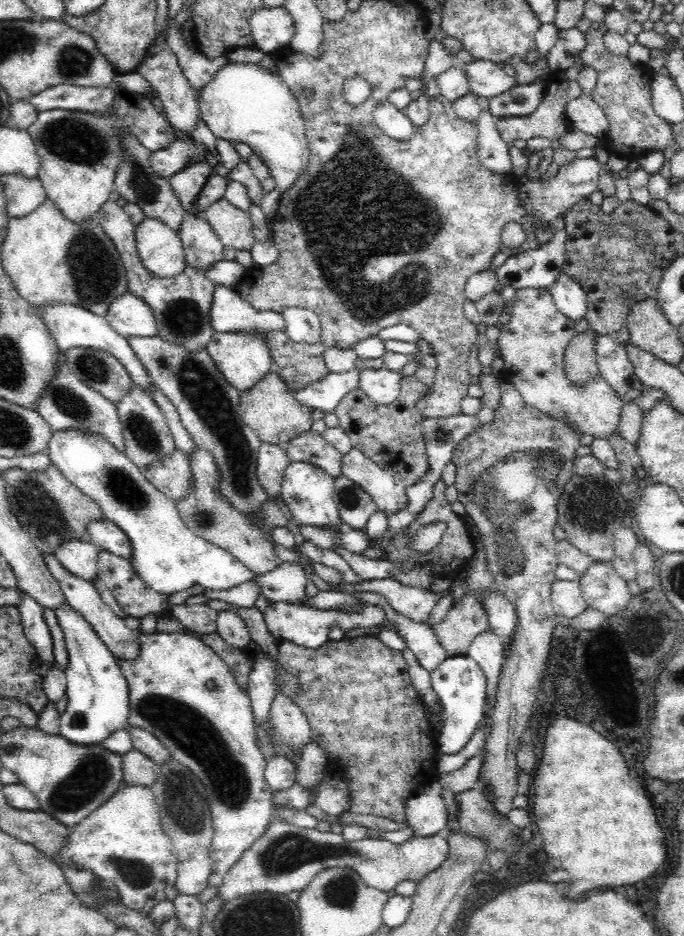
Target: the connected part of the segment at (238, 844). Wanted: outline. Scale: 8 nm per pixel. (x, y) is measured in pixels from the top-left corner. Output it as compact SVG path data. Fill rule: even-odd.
M139 627L135 636L138 641L136 658L116 658L128 683L128 724L154 735L171 752L172 758L190 769L204 785L215 835L210 848L212 869L207 887L216 889L230 866L264 834L275 808L274 791L265 779L267 762L256 745L251 700L246 691L236 685L224 661L196 634L146 632Z

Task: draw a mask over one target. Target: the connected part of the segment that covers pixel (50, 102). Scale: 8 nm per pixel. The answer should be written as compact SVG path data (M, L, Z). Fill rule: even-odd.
M61 84L32 95L28 100L39 113L60 108L106 114L108 110L112 112L110 104L114 102L114 89L112 86L94 88Z

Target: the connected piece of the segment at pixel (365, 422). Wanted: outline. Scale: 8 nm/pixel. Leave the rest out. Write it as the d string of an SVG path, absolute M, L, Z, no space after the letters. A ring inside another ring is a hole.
M404 376L400 382L401 392L398 398L388 405L376 405L359 387L350 390L335 407L340 418L340 426L349 434L353 446L359 448L364 456L370 458L375 464L384 469L393 470L401 477L401 482L412 486L428 471L427 454L424 439L421 433L423 416L417 410L417 403L429 392L429 387L419 382L415 376Z

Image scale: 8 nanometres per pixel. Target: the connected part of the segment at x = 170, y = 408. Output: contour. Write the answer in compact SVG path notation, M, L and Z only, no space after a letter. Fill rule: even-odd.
M152 385L151 387L151 398L156 402L156 405L160 407L162 413L166 417L175 440L175 445L182 453L188 455L189 458L189 456L198 449L197 444L190 436L190 433L185 429L185 426L180 420L180 415L177 414L176 408L168 401L168 398L165 398L164 394L160 393L156 385Z

